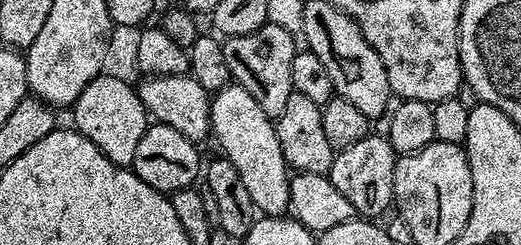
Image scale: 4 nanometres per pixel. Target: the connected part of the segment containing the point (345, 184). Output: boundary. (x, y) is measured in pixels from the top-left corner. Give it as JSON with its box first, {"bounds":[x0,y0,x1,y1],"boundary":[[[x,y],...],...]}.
{"bounds":[329,133,398,217],"boundary":[[[370,133],[363,137],[363,141],[355,141],[355,145],[347,145],[347,149],[334,154],[329,181],[350,201],[358,216],[377,217],[373,215],[381,215],[394,206],[393,178],[398,158],[384,134]]]}

